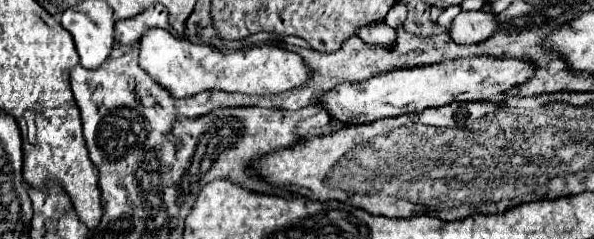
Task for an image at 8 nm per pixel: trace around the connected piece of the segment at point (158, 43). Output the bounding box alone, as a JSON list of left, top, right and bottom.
[139,30,313,98]

